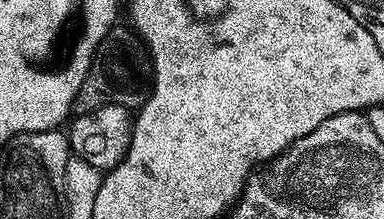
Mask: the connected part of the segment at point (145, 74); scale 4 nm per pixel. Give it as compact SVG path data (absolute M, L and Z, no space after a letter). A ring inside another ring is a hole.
M115 26L105 35L95 50L87 78L79 86L79 94L73 99L73 112L91 112L105 104L121 104L130 110L140 109L145 99L153 93L153 62L145 41L132 27Z

